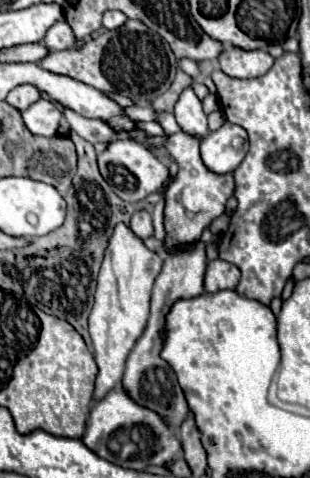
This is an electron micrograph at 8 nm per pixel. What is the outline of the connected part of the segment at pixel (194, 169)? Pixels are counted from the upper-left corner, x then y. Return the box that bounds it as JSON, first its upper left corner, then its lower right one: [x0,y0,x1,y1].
[164,131,234,255]

